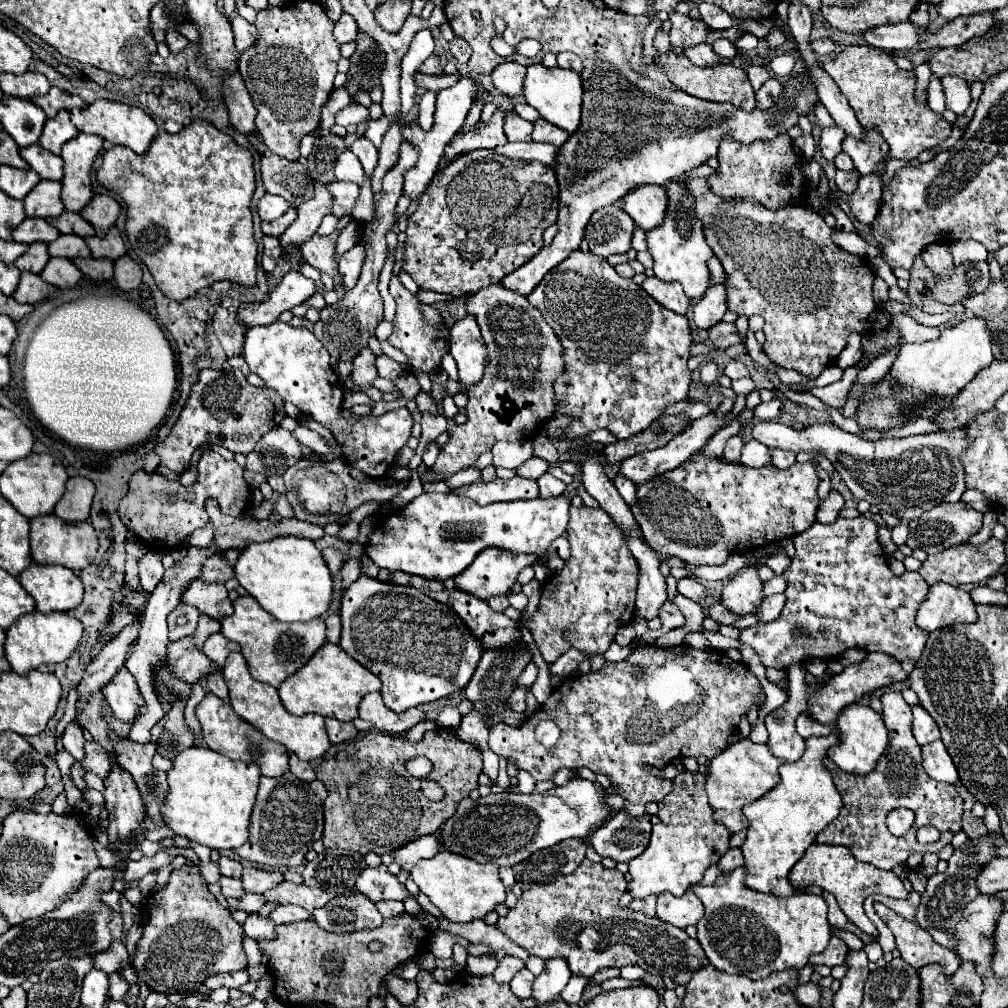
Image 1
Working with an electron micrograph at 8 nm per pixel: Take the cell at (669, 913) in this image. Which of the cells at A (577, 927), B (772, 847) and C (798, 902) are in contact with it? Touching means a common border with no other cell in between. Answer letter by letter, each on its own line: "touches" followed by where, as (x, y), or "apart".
A: touches (670, 923)
B: apart
C: touches (700, 901)

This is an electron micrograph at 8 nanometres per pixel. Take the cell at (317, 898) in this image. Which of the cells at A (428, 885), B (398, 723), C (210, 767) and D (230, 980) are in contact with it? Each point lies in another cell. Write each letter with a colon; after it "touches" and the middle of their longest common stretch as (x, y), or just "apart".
A: apart
B: apart
C: apart
D: apart

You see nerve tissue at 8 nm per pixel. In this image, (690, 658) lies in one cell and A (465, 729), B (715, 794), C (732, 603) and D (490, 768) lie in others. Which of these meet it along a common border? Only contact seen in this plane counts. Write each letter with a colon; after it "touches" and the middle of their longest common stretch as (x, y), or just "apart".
A: touches (488, 737)
B: touches (719, 753)
C: apart
D: touches (495, 753)

